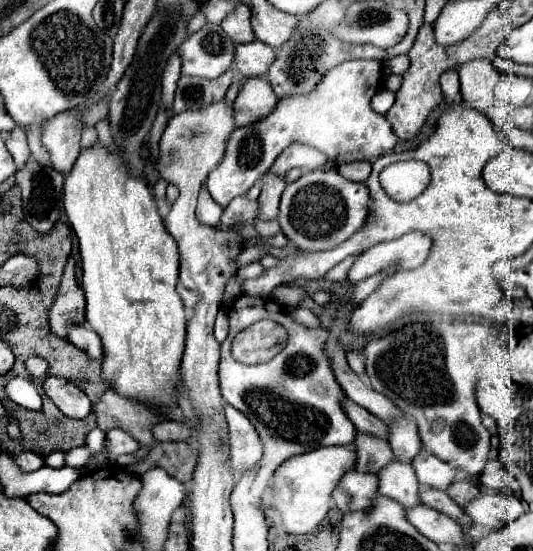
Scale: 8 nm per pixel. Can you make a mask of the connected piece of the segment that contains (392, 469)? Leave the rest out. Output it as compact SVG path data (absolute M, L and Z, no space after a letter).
M394 459L378 471L378 493L396 499L404 507L412 507L416 501L420 501L418 489L420 485L410 463Z

